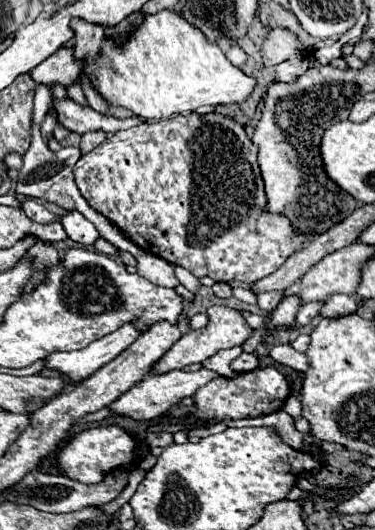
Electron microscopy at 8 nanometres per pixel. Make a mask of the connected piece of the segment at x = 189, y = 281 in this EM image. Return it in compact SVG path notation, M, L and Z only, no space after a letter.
M175 267L175 275L179 277L179 283L181 283L183 287L187 287L187 289L193 291L193 293L199 293L199 279L197 279L191 271L187 271L187 269L183 269L183 267Z

